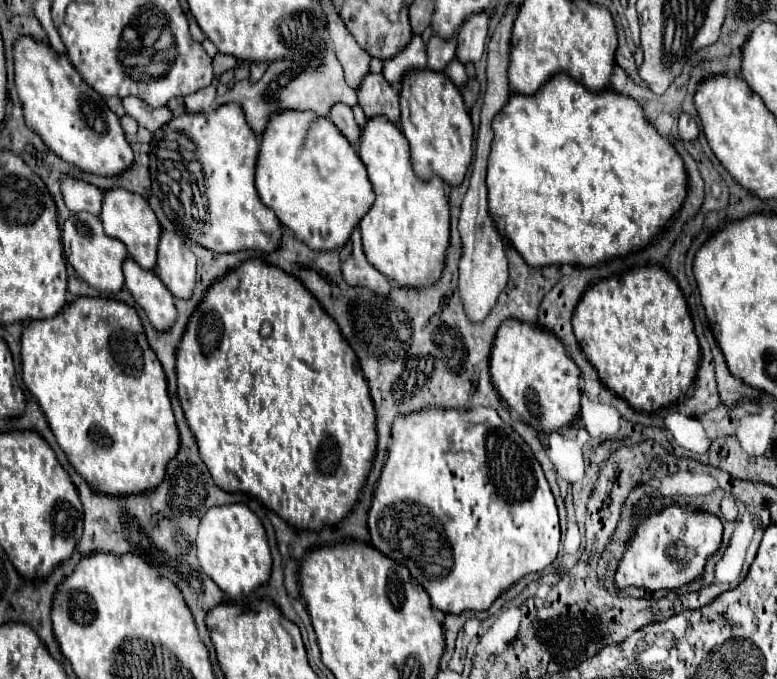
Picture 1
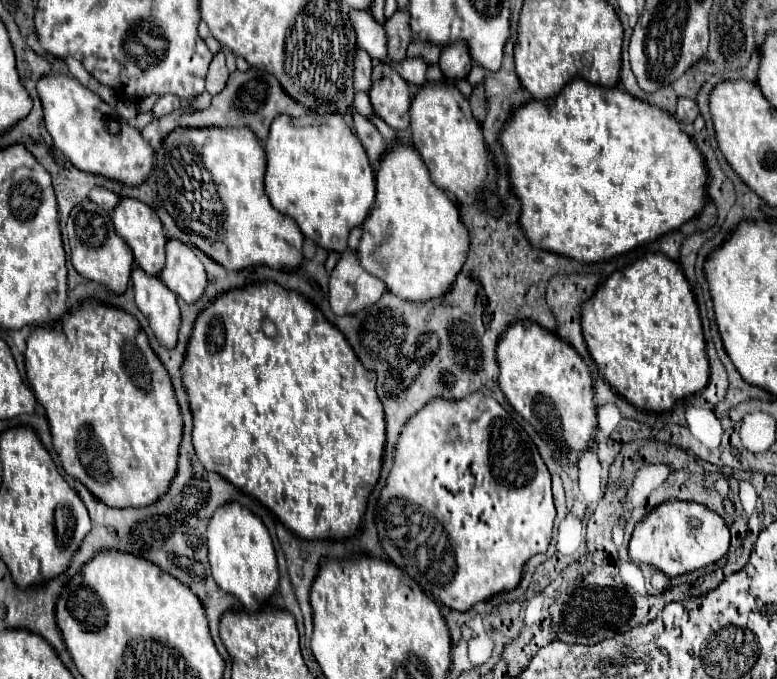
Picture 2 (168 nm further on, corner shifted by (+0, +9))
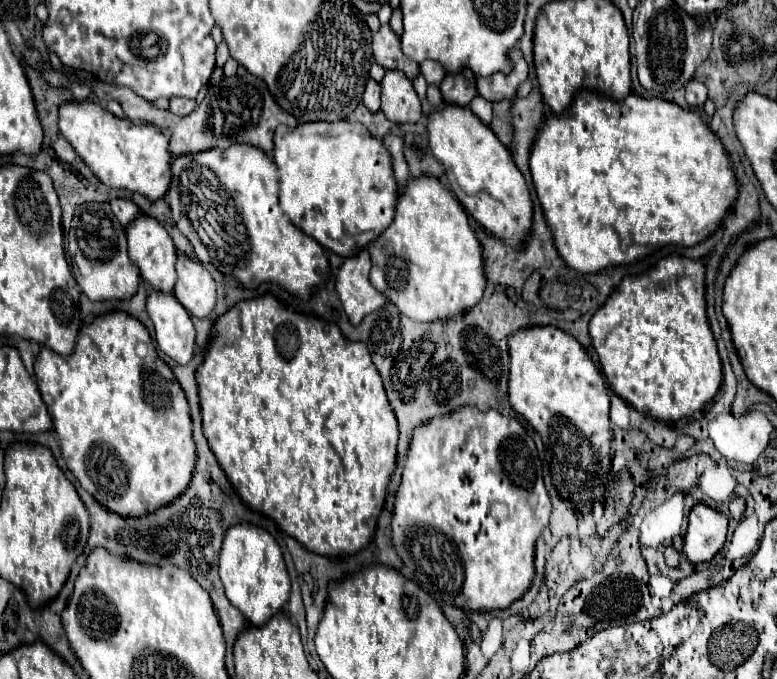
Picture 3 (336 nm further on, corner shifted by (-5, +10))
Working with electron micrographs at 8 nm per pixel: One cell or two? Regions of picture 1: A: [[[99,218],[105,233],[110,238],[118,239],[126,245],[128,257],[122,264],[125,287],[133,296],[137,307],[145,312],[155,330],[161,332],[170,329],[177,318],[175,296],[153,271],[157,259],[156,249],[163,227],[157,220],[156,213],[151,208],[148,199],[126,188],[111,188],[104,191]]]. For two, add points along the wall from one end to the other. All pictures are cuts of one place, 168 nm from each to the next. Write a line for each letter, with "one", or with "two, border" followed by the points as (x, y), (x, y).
A: two, border (128, 257), (131, 257), (145, 269), (152, 270)

